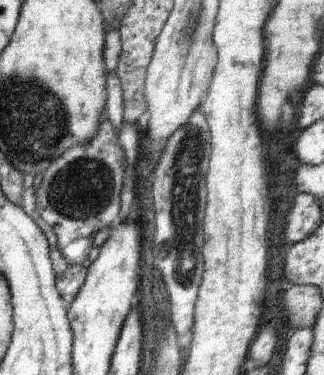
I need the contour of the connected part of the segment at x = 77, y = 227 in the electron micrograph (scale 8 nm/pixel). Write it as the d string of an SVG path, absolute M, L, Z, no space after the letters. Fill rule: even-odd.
M103 111L99 121L99 131L93 139L89 139L83 145L73 145L61 157L57 157L55 161L49 163L36 193L36 212L53 229L55 237L57 237L57 249L68 265L87 264L87 260L91 259L95 253L93 250L95 235L101 229L111 227L118 219L120 212L126 153L119 143L119 132L107 117L107 112Z

